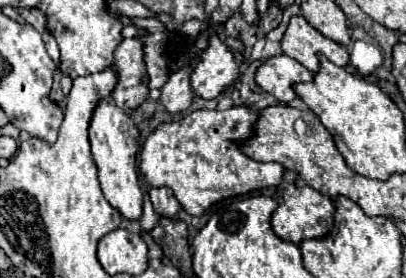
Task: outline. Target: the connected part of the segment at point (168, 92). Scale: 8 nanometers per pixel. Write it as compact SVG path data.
M181 69L173 75L169 75L169 81L161 87L161 105L171 115L187 111L193 101L189 73L191 73L189 69Z

